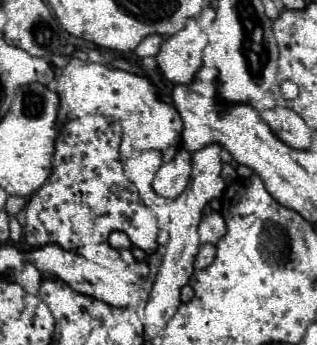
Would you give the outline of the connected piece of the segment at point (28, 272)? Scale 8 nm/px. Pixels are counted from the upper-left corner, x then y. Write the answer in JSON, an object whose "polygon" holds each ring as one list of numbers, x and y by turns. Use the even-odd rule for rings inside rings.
{"polygon":[[25,263,21,267,21,271,17,271,17,283,29,291,29,293,37,293,37,287,39,287,39,281,41,281,41,271,33,265,33,263]]}

